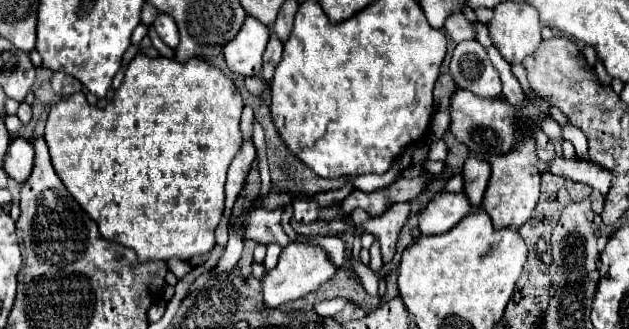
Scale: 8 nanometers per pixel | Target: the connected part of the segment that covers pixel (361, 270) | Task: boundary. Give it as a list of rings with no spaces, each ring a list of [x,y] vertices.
[[[351,255],[351,260],[353,263],[353,268],[366,292],[375,296],[378,293],[379,282],[377,276],[375,276],[374,272],[366,265],[357,262],[353,255]]]

